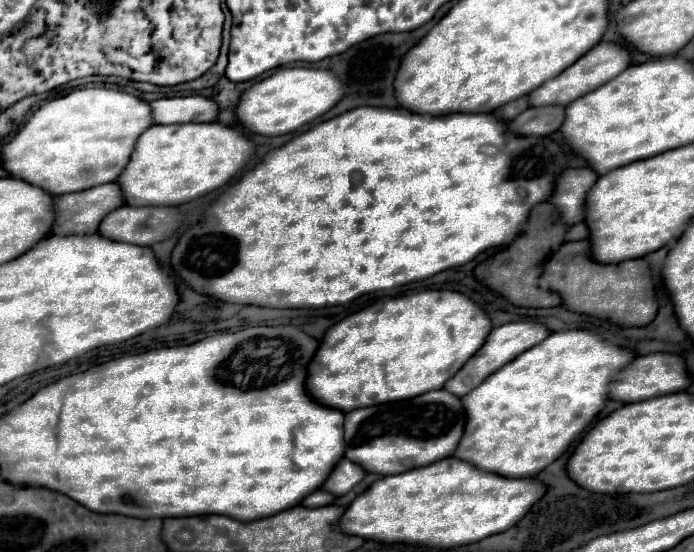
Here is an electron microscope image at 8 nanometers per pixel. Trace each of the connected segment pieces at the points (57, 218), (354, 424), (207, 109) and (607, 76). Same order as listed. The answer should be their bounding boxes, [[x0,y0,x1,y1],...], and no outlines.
[[52,184,124,234],[344,390,466,474],[152,96,218,124],[528,44,630,108]]

